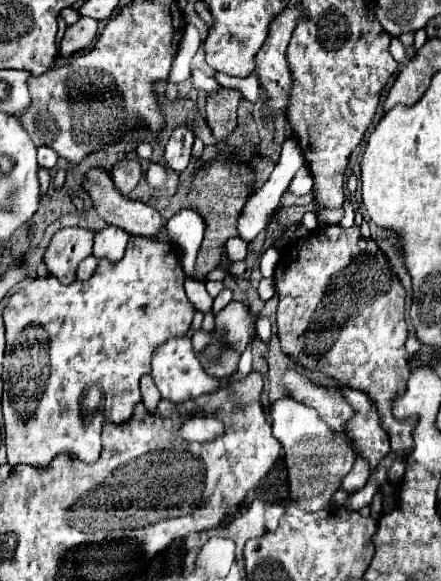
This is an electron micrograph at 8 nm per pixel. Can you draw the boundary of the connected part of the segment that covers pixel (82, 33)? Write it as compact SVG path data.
M81 17L75 25L69 25L59 47L61 57L69 57L75 51L87 49L97 39L97 21L89 17Z

